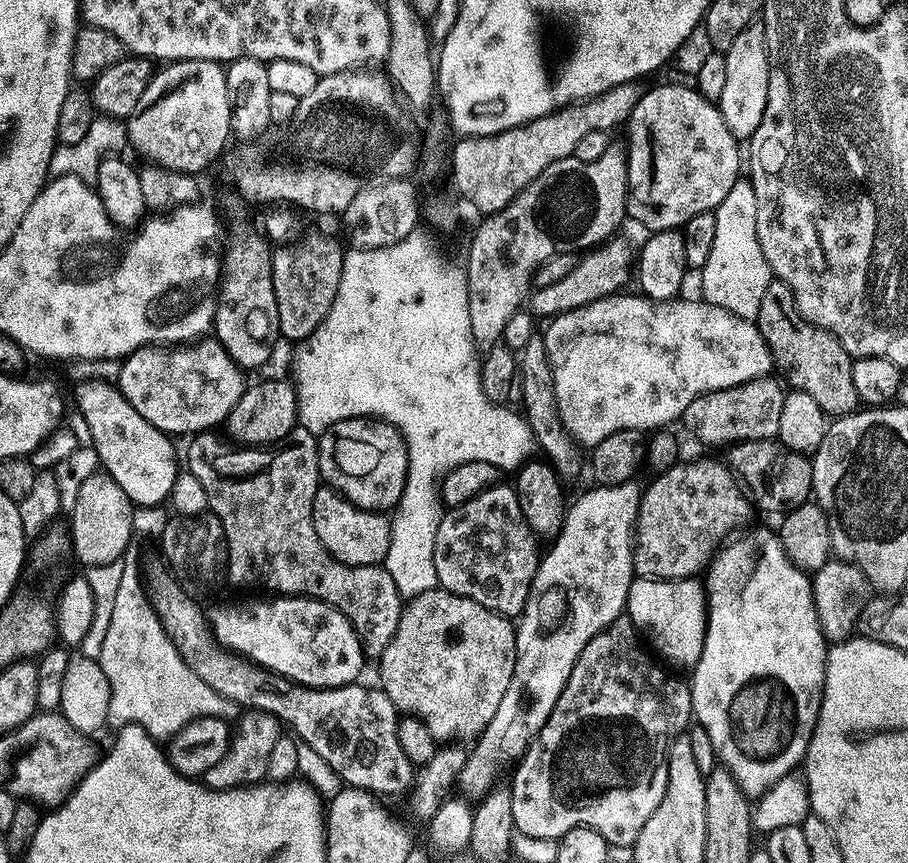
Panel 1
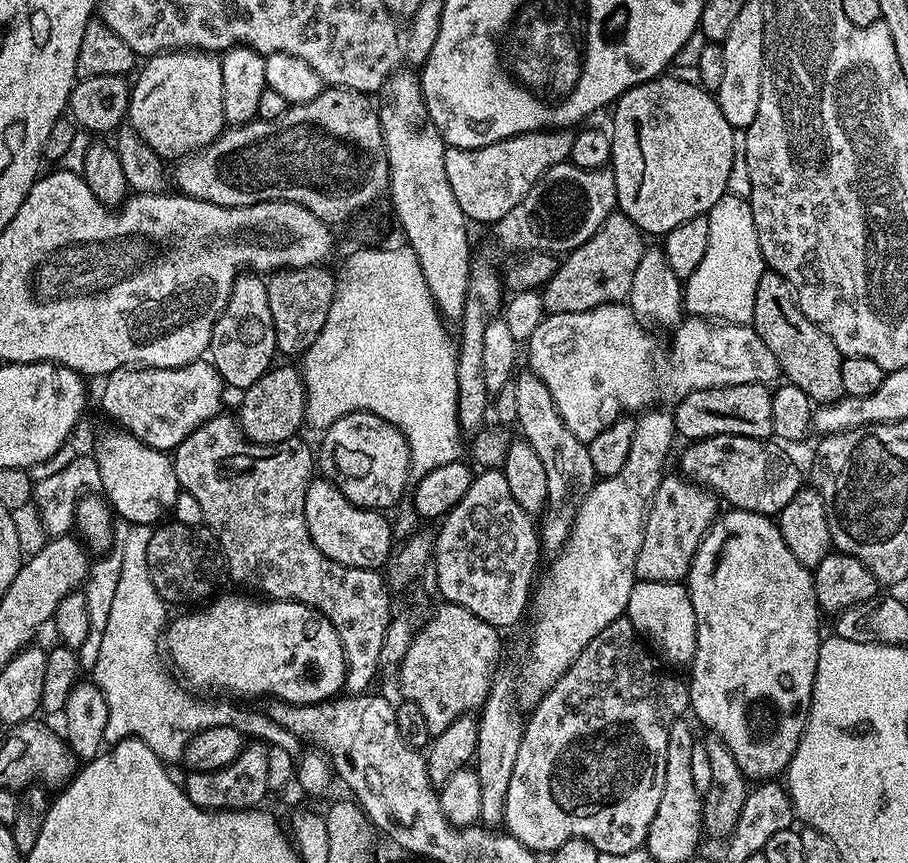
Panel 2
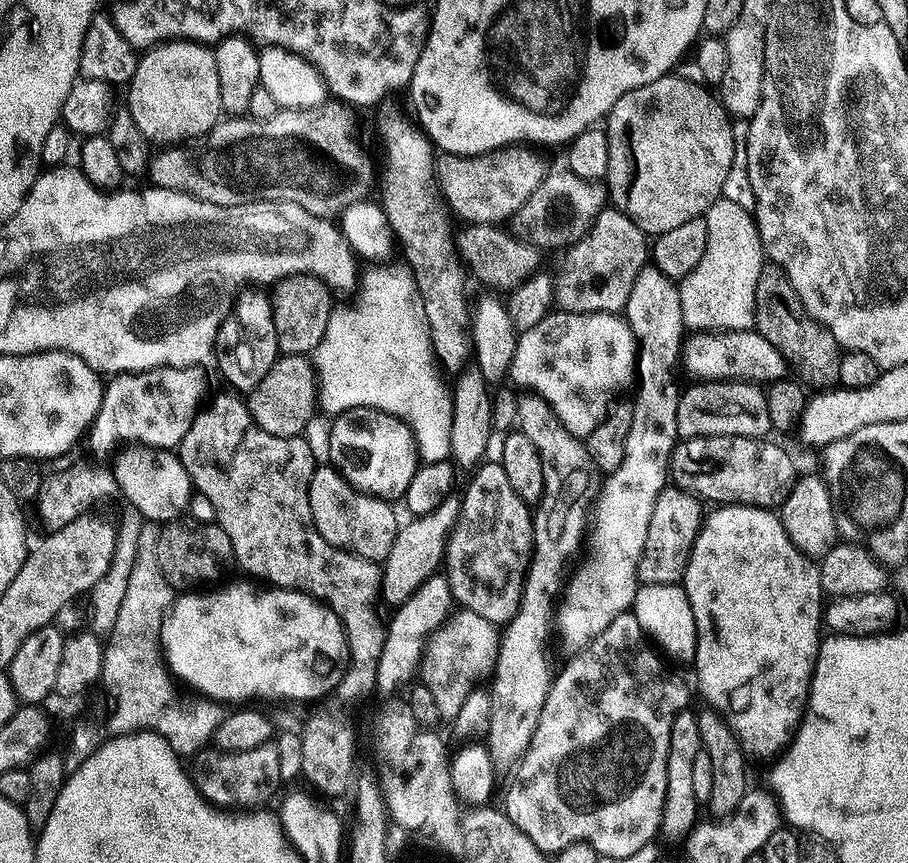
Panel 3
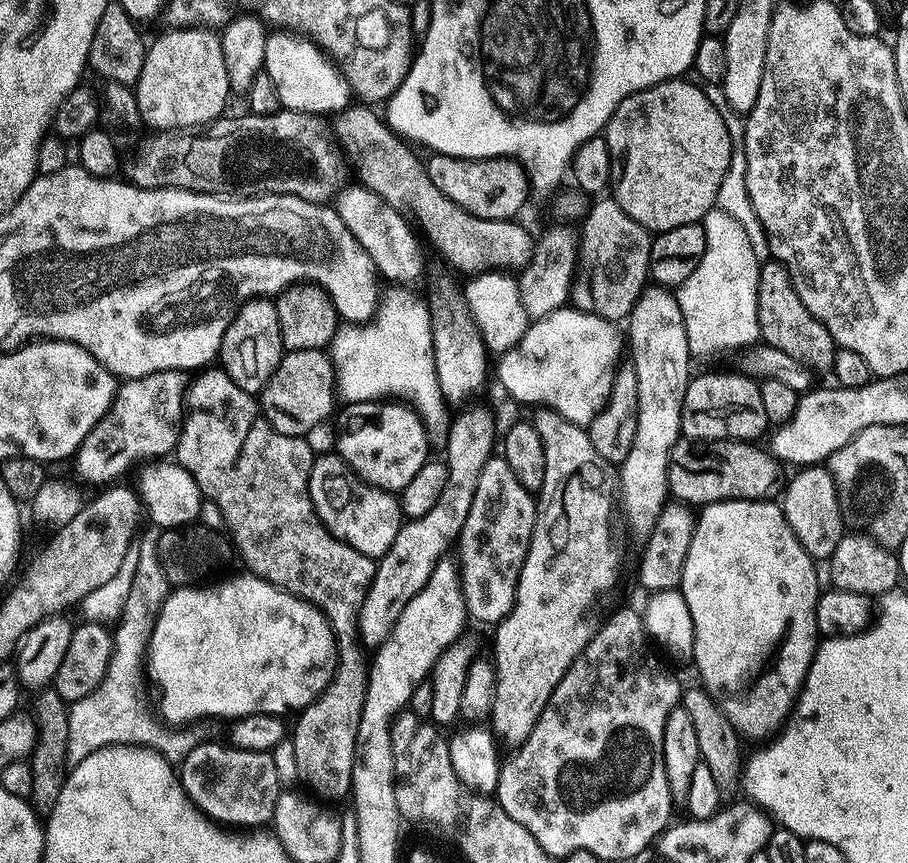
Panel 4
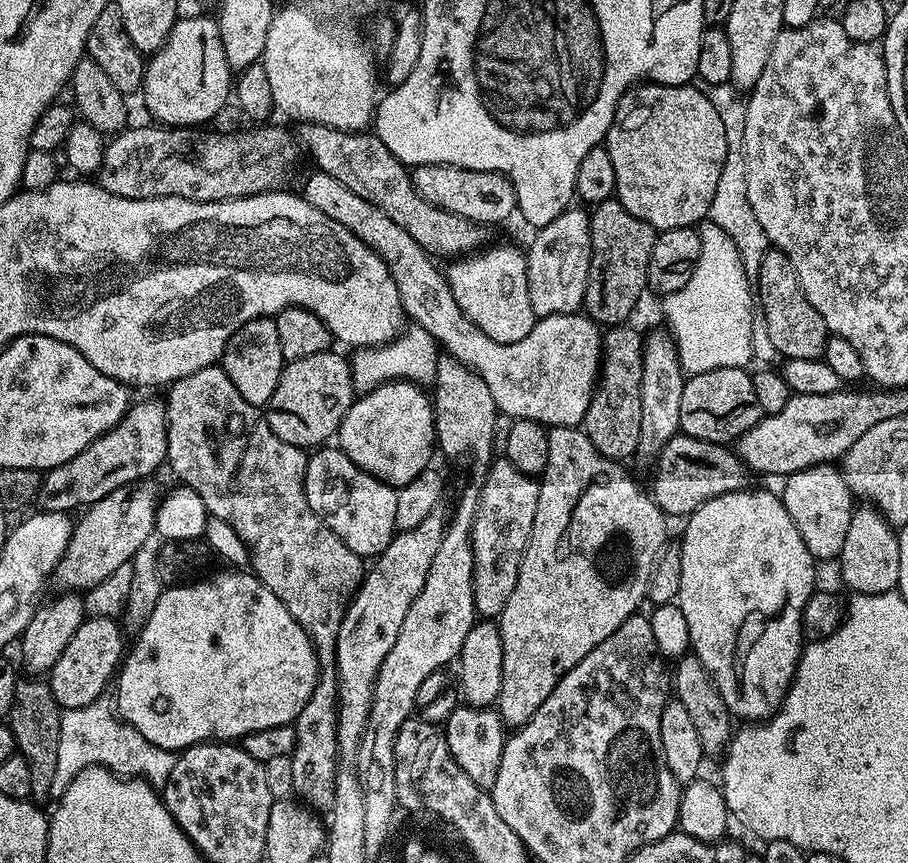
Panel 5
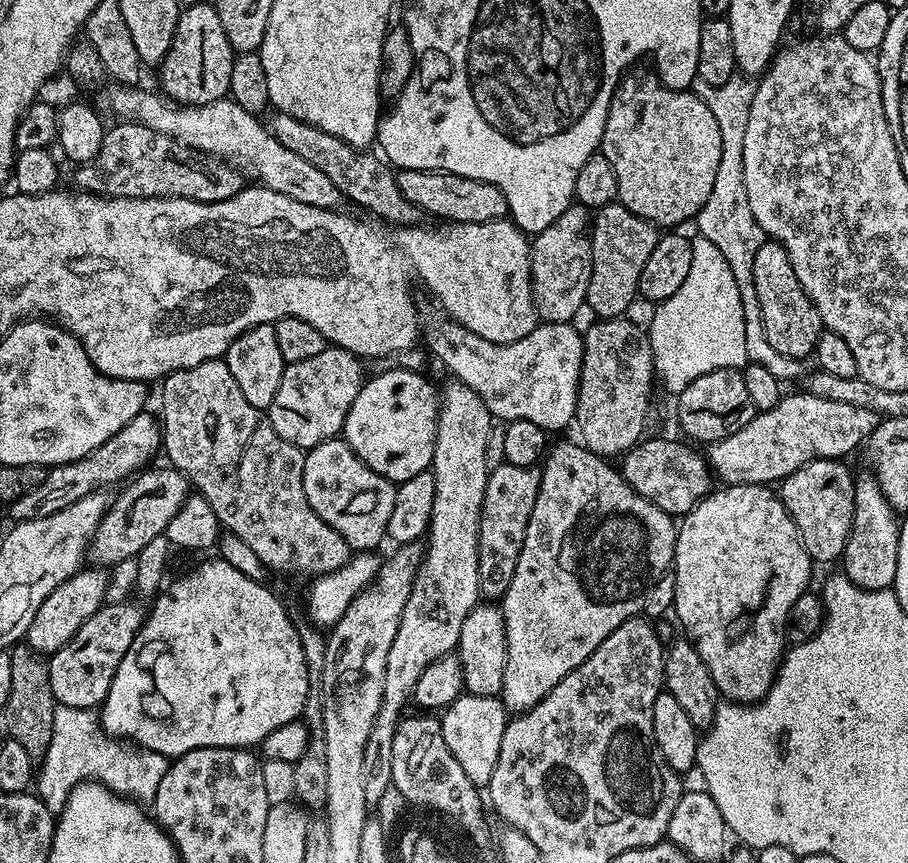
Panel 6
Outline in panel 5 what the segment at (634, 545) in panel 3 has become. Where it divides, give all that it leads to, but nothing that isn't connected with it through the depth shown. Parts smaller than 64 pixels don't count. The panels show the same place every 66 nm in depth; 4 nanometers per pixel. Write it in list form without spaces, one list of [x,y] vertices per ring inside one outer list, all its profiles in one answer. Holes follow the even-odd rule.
[[[667,331],[647,333],[644,341],[644,361],[642,362],[642,430],[636,447],[642,457],[655,458],[660,451],[680,432],[680,411],[682,410],[682,390],[686,374],[680,369],[676,342]]]

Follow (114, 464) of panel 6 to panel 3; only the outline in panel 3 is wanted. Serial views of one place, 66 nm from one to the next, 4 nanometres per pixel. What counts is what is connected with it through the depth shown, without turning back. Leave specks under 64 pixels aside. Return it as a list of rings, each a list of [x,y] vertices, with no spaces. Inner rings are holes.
[[[203,367],[153,368],[149,372],[121,373],[105,385],[102,406],[86,436],[91,452],[104,462],[121,442],[138,442],[148,450],[179,447],[198,414],[206,388]]]

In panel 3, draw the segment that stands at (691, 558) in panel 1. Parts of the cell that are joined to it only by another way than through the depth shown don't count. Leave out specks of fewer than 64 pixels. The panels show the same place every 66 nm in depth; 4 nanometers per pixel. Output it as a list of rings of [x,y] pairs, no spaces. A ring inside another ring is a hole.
[[[666,486],[658,494],[654,514],[650,514],[650,530],[646,534],[646,546],[640,555],[636,578],[640,584],[680,584],[684,568],[692,553],[696,536],[702,523],[701,501],[675,486]]]

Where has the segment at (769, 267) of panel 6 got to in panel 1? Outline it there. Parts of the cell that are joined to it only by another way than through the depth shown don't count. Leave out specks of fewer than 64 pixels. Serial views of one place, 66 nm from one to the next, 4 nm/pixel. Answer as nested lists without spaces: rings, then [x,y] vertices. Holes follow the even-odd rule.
[[[773,278],[766,286],[754,323],[768,343],[775,371],[781,372],[779,375],[786,384],[788,379],[789,389],[810,394],[810,398],[814,398],[814,402],[818,402],[818,406],[822,406],[822,410],[832,418],[841,418],[857,411],[853,357],[849,356],[833,332],[814,326],[800,313],[794,294],[781,280]]]

